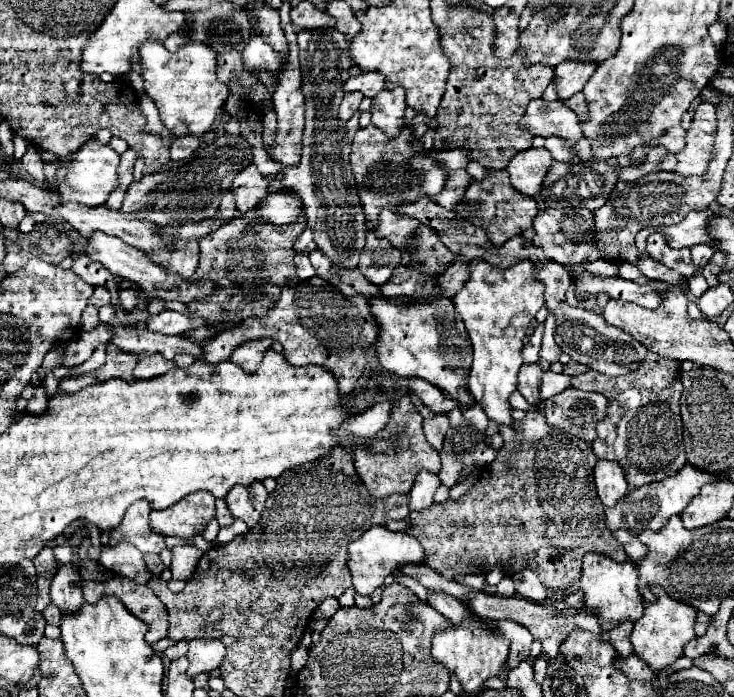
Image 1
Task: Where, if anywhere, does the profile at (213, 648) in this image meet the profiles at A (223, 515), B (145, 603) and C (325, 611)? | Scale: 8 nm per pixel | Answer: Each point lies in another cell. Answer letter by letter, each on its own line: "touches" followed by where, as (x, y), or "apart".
A: apart
B: apart
C: apart

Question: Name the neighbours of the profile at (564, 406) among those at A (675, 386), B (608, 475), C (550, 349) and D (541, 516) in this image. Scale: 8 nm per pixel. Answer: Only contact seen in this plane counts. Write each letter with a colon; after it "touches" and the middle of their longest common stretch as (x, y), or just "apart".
A: touches (606, 406)
B: apart
C: apart
D: touches (561, 428)

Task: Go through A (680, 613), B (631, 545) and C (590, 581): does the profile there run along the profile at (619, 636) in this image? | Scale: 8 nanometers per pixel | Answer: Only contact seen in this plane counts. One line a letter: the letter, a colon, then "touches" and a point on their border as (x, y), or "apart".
A: touches (630, 637)
B: apart
C: touches (620, 622)

